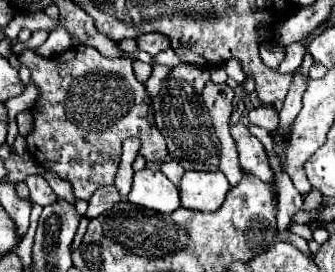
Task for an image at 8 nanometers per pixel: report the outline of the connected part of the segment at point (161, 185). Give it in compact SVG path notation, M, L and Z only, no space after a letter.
M144 168L134 174L134 184L128 194L132 204L170 214L180 208L180 194L178 188L160 172Z

